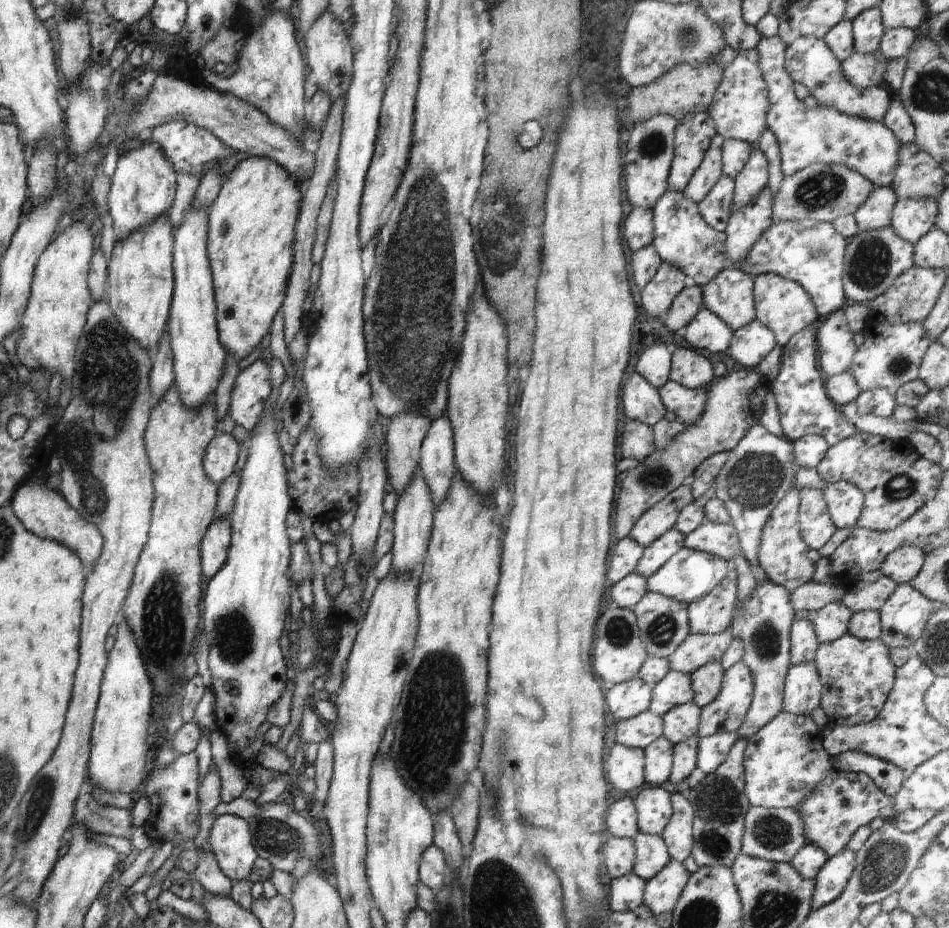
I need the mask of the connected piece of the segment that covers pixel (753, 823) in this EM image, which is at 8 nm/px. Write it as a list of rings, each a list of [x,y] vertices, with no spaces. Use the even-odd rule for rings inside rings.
[[[751,807],[745,817],[741,853],[766,861],[791,863],[792,858],[807,844],[805,823],[797,808],[770,809]]]

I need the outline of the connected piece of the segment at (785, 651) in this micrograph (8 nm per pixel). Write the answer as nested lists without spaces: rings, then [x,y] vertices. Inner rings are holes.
[[[770,580],[757,582],[753,594],[746,601],[739,601],[733,611],[729,634],[743,647],[742,663],[753,677],[753,700],[742,727],[736,732],[739,737],[750,739],[758,730],[769,724],[783,709],[783,691],[788,670],[791,668],[790,634],[794,609],[790,604],[791,594]]]

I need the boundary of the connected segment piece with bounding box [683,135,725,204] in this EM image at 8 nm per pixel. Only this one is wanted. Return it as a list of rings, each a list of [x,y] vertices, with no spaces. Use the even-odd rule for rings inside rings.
[[[717,135],[711,142],[709,150],[705,153],[704,161],[694,172],[683,194],[694,203],[701,202],[723,176],[721,147],[724,138]]]

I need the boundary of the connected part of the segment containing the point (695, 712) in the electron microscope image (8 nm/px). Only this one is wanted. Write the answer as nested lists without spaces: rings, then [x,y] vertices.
[[[693,702],[676,706],[661,717],[663,736],[673,745],[686,741],[690,736],[697,735],[700,716],[701,708]]]

